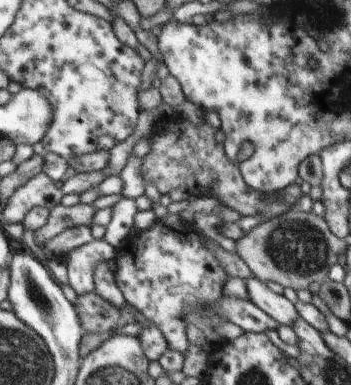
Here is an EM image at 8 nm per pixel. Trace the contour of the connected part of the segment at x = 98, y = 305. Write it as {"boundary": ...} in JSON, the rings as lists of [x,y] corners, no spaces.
{"boundary":[[[94,292],[77,297],[76,315],[81,320],[85,333],[115,335],[115,330],[127,323],[133,323],[141,316],[126,305],[117,309]]]}

